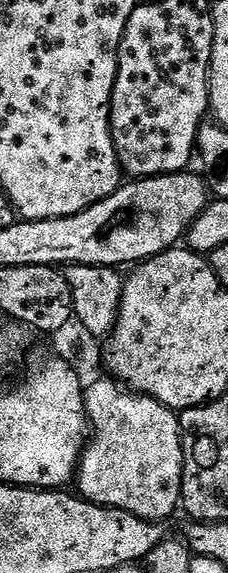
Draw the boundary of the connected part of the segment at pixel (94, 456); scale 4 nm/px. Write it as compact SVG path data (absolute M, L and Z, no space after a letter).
M103 377L97 383L88 383L84 392L84 404L88 410L88 421L90 424L90 438L87 447L84 449L84 456L80 458L80 470L78 472L78 484L80 483L79 494L90 503L97 503L100 507L117 507L123 511L130 512L134 517L147 519L149 521L165 521L175 513L176 507L181 506L180 486L182 485L182 473L184 472L184 440L180 434L180 421L177 412L171 407L162 405L158 400L148 395L138 395L128 390L117 380L111 377Z

